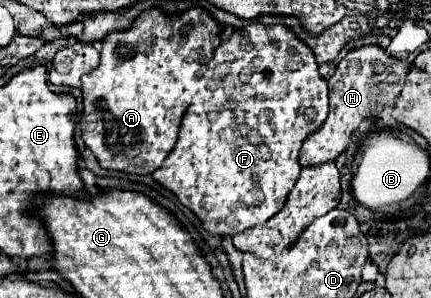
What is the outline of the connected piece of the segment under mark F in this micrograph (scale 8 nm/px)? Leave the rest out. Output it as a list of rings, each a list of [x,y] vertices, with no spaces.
[[[251,23],[235,31],[229,41],[215,49],[207,68],[213,85],[201,91],[185,111],[179,139],[163,165],[153,173],[153,179],[175,193],[211,235],[223,239],[245,229],[263,227],[279,213],[299,177],[299,149],[305,137],[315,133],[327,119],[329,89],[327,81],[317,71],[319,65],[311,49],[285,25],[265,27],[261,23]]]

